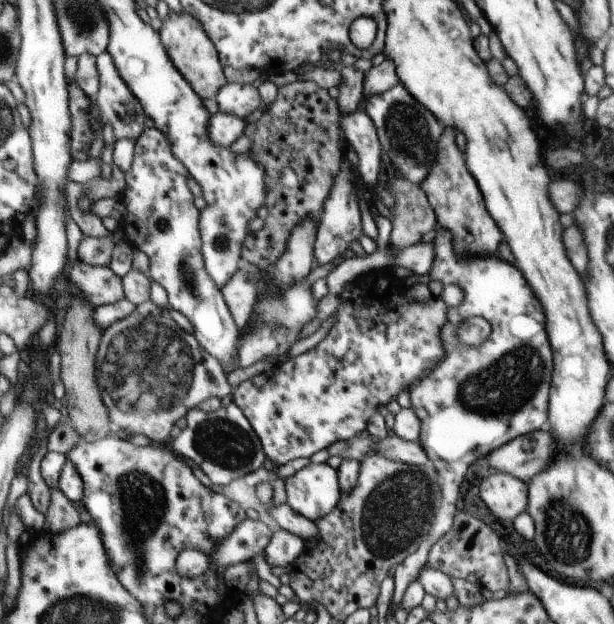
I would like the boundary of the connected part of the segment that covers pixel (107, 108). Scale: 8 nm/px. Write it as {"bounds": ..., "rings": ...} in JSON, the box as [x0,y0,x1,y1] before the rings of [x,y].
{"bounds":[95,50,147,140],"rings":[[[107,50],[97,57],[100,72],[100,91],[95,104],[100,109],[101,116],[108,119],[113,128],[116,140],[130,138],[138,139],[146,129],[147,113],[141,101],[133,94],[129,85],[123,80],[111,53]]]}

